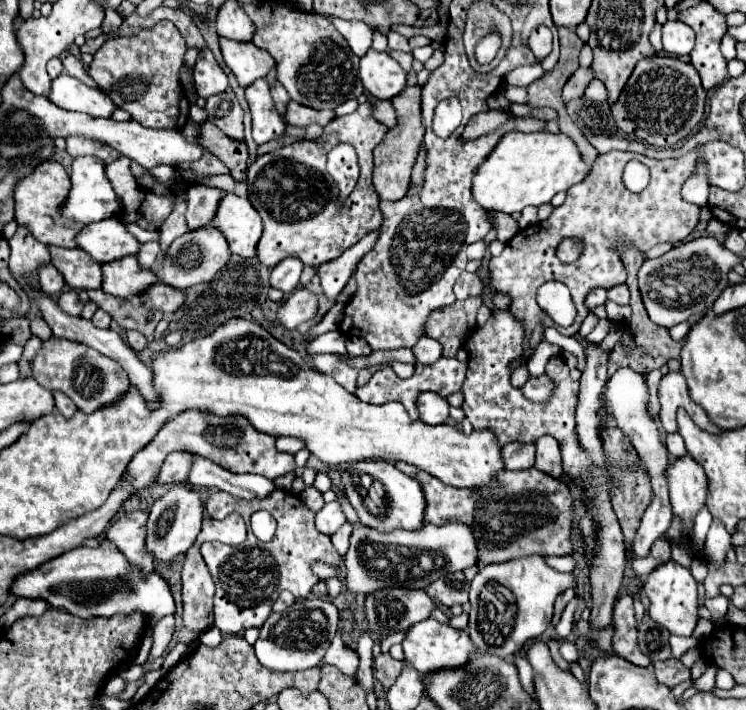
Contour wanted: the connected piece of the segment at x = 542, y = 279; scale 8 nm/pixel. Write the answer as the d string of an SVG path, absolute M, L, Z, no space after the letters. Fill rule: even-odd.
M609 151L605 155L599 155L589 177L585 177L585 181L573 185L567 191L565 203L561 207L555 207L549 219L523 229L521 233L517 233L517 237L505 243L501 255L491 257L487 269L487 287L493 293L505 293L511 297L509 313L513 313L513 317L517 317L517 321L525 325L525 337L523 337L525 359L533 357L533 349L529 347L529 341L533 337L535 327L543 325L547 329L555 325L549 319L549 315L539 309L535 301L537 289L543 283L561 281L571 289L571 297L577 307L575 323L567 329L555 325L555 329L561 335L571 337L579 331L583 319L589 313L583 305L583 299L589 293L589 289L593 287L611 289L615 285L625 283L627 273L619 259L617 245L631 243L639 251L649 251L653 245L663 241L681 243L687 239L687 235L699 223L699 207L681 199L681 185L693 173L695 159L697 159L697 151L689 151L679 159L663 159L663 161L649 159L639 153L623 153L623 151ZM631 159L641 161L651 171L651 181L641 193L629 191L623 183L623 169ZM563 237L583 237L585 241L585 249L573 265L561 263L555 255L555 249Z

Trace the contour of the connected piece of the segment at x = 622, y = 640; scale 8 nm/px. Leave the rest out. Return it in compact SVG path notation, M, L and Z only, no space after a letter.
M629 593L617 597L613 607L613 651L635 665L651 665L649 657L637 647L637 623L633 617L633 597Z

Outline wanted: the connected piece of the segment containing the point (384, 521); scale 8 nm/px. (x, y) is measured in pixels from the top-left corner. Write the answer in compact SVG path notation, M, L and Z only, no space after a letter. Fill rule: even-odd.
M367 459L367 461L357 461L353 465L349 465L343 473L341 473L341 483L345 485L347 497L351 501L351 505L355 507L355 511L359 513L359 519L363 525L373 527L377 531L393 531L393 529L419 529L423 525L423 511L425 511L425 495L421 491L421 485L417 481L413 481L409 475L401 473L393 463L381 461L381 459ZM365 473L377 481L383 483L385 487L385 513L383 515L373 515L367 511L365 507L365 499L359 493L359 475Z

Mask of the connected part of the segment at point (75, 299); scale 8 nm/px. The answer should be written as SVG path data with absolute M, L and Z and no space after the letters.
M67 289L67 291L63 291L61 295L59 295L59 307L65 311L65 313L69 313L69 315L81 315L83 313L83 307L85 307L85 303L79 299L79 295L73 291L73 289Z

